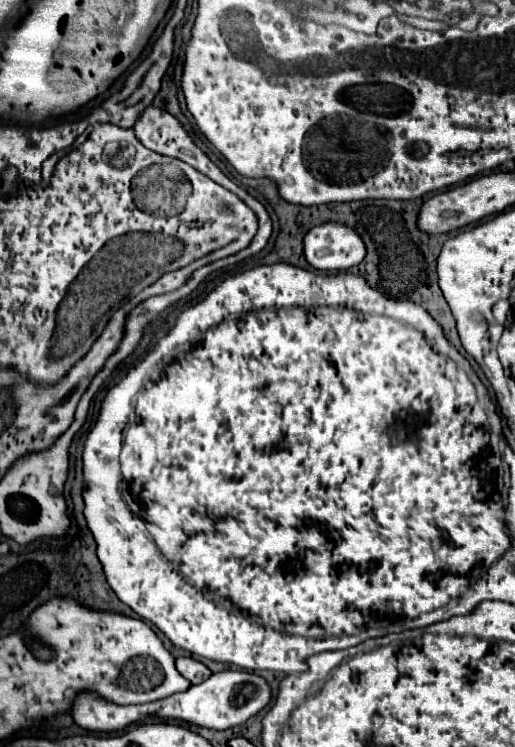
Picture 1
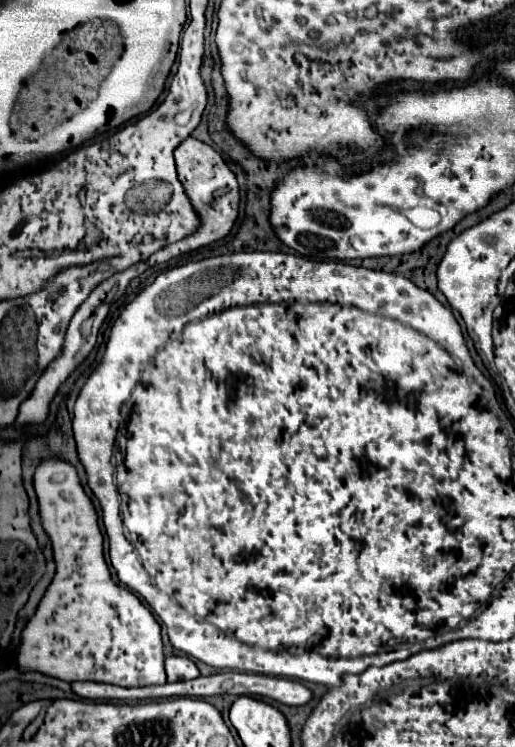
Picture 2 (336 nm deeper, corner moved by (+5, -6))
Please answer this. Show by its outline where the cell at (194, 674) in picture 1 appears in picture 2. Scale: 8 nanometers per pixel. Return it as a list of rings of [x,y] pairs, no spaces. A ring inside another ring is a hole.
[[[181,655],[167,657],[165,659],[165,671],[167,671],[167,681],[169,683],[183,681],[183,679],[197,679],[199,677],[197,665],[189,657],[181,657]]]

